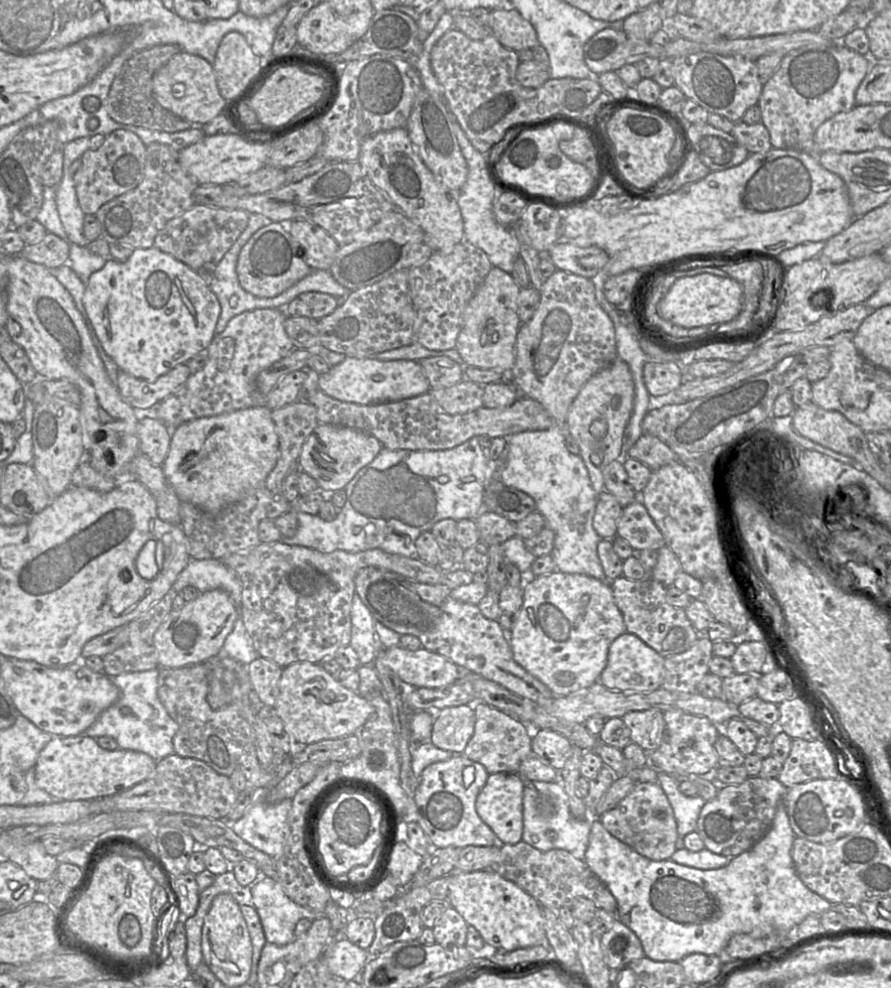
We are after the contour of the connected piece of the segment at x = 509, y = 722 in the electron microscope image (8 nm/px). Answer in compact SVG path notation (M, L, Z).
M484 702L474 704L475 729L463 751L468 759L482 764L489 774L518 773L521 763L532 754L532 729Z

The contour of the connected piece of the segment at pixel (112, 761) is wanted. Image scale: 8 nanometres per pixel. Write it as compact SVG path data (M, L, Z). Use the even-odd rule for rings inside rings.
M80 734L54 736L41 750L34 771L40 789L60 800L77 801L99 799L127 790L148 779L155 768L156 761L145 753L120 748L104 750L95 738Z

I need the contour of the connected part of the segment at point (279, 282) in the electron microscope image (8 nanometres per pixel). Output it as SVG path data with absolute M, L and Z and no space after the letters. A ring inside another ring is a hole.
M272 222L256 231L241 249L236 273L240 286L248 293L259 298L273 298L312 272L312 268L305 261L304 249L298 244L288 231L287 224Z

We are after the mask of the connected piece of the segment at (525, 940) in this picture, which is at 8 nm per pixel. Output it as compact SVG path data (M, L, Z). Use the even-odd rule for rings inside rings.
M454 870L449 874L447 902L491 947L513 951L546 945L545 919L540 904L515 883L492 870Z

